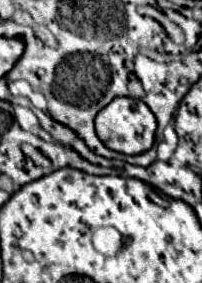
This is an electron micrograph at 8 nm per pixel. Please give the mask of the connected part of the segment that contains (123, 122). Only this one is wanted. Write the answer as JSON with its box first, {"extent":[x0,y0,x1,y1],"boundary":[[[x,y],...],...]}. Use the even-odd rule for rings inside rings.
{"extent":[95,97,157,155],"boundary":[[[133,97],[113,99],[95,117],[95,131],[99,133],[99,139],[109,149],[117,153],[125,153],[125,155],[141,155],[149,151],[155,143],[155,129],[157,129],[157,121],[151,109],[141,99],[133,99]]]}

